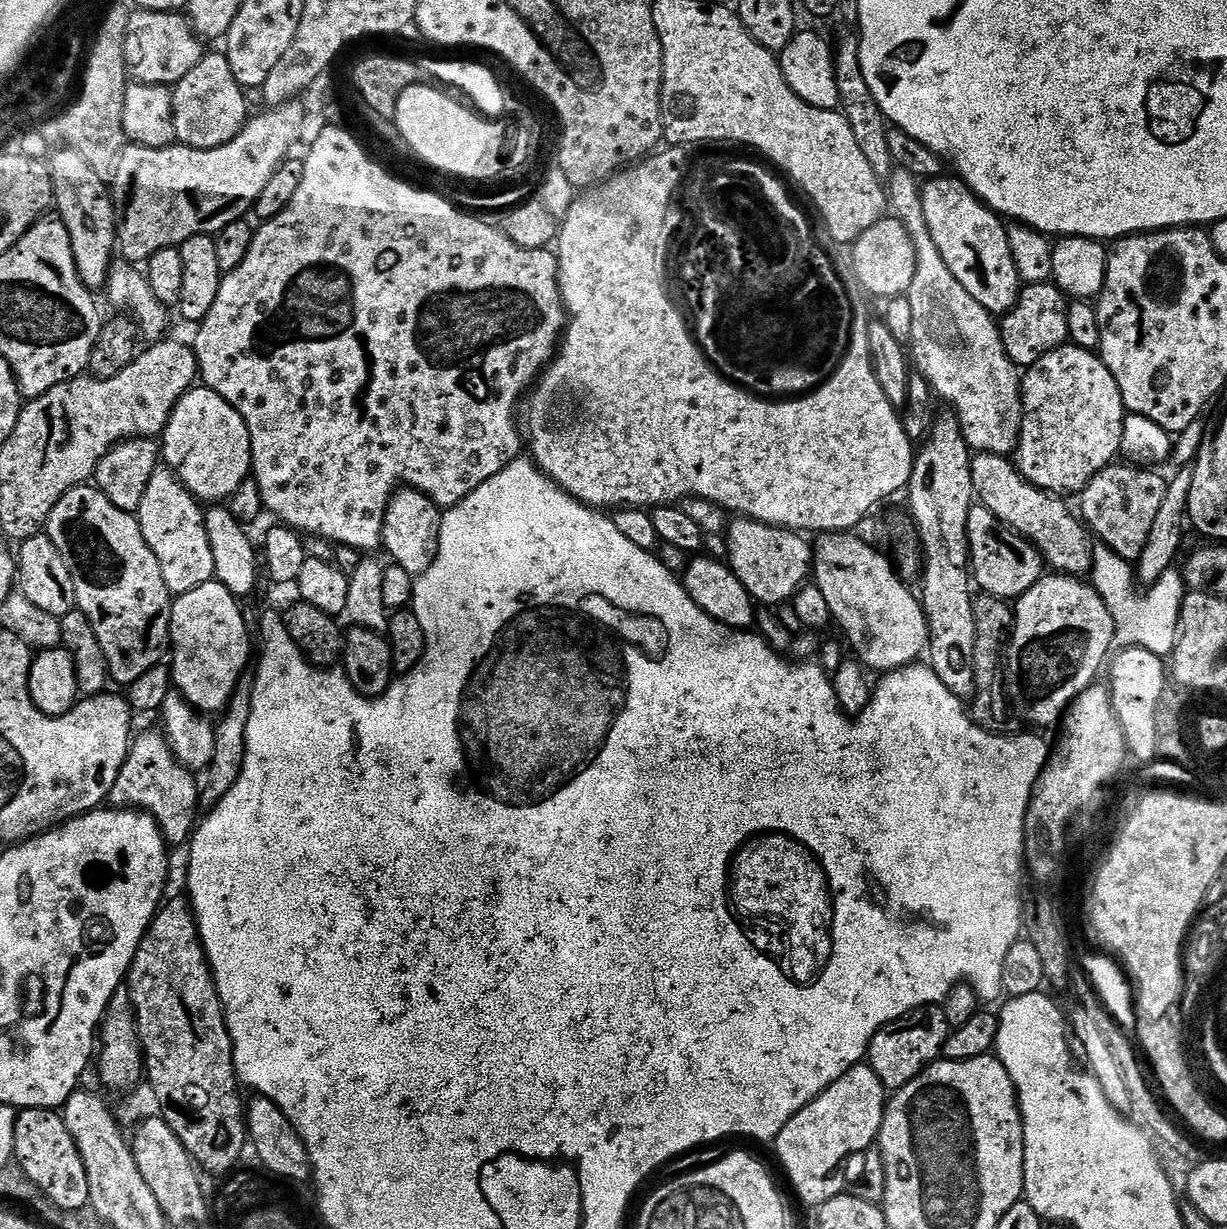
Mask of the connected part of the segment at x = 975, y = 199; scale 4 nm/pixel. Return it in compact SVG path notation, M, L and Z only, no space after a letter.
M955 174L925 179L920 193L932 237L946 266L950 266L950 274L988 312L1007 314L1018 302L1022 281L1011 253L1005 221Z

